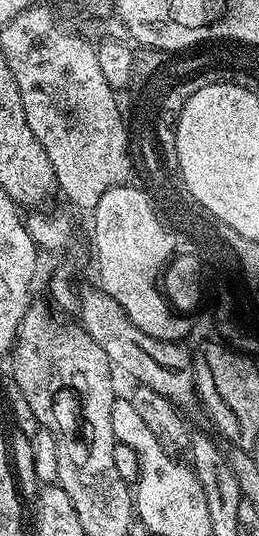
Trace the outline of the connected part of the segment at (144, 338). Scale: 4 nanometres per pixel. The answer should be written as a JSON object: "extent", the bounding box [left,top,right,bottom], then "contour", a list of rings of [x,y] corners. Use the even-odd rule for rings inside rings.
{"extent":[78,284,196,407],"contour":[[[85,284],[80,290],[80,308],[78,310],[79,324],[84,330],[106,351],[108,360],[117,370],[120,369],[128,377],[133,377],[133,382],[150,387],[158,391],[166,399],[170,399],[177,407],[196,405],[196,363],[191,352],[187,353],[179,341],[159,341],[154,335],[146,335],[146,331],[134,327],[130,323],[130,315],[118,307],[106,291],[95,284]],[[93,285],[93,286],[92,286]]]}

